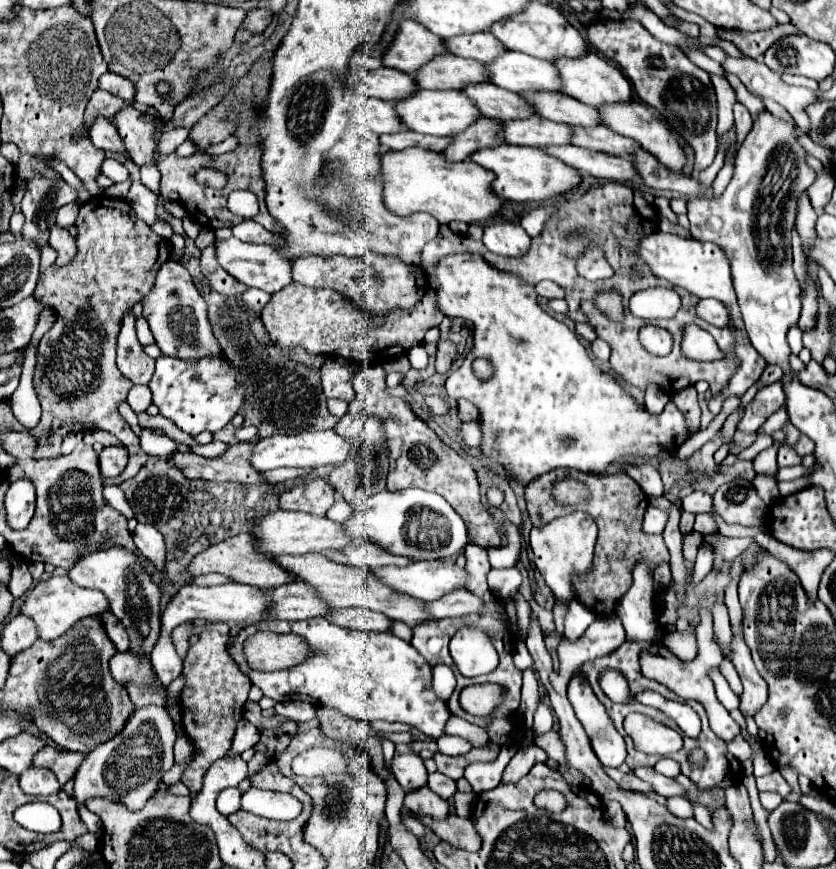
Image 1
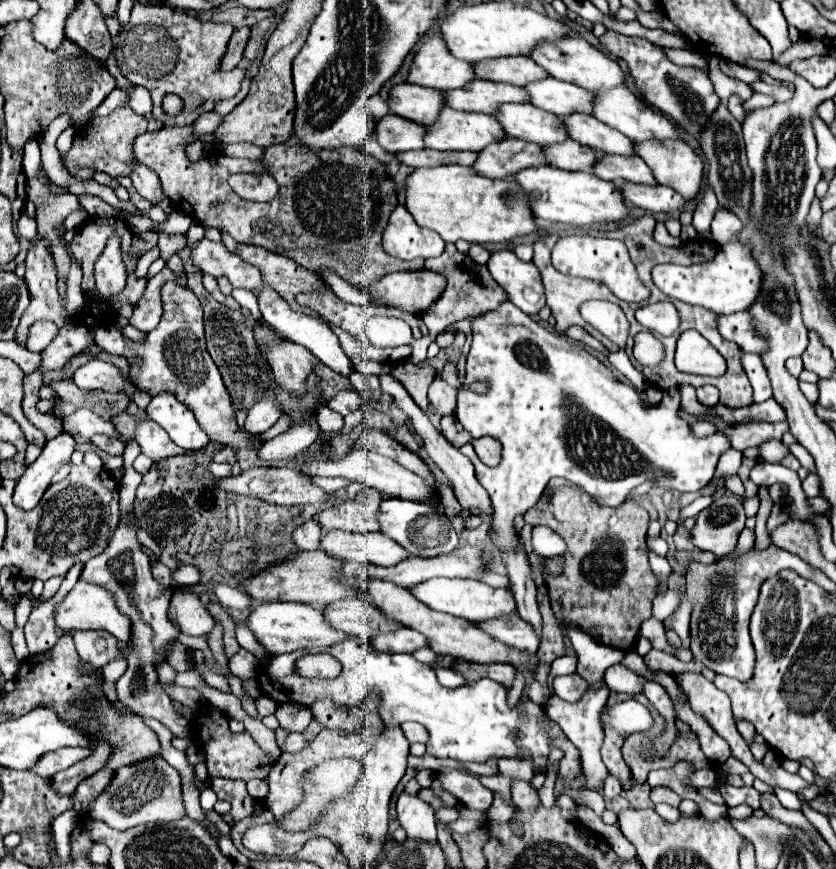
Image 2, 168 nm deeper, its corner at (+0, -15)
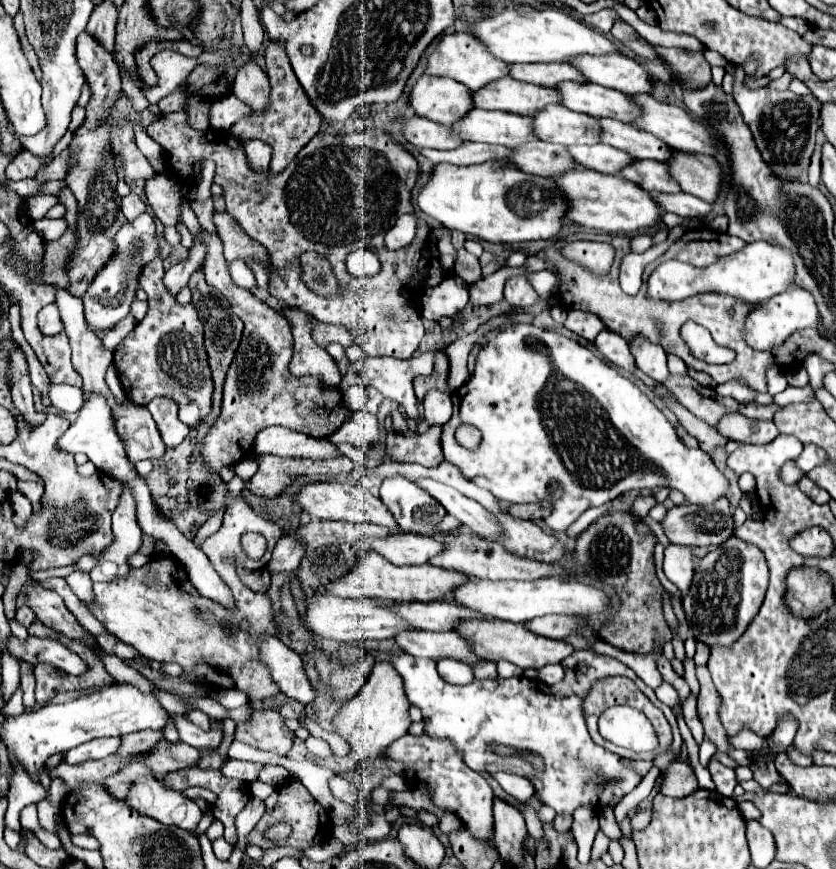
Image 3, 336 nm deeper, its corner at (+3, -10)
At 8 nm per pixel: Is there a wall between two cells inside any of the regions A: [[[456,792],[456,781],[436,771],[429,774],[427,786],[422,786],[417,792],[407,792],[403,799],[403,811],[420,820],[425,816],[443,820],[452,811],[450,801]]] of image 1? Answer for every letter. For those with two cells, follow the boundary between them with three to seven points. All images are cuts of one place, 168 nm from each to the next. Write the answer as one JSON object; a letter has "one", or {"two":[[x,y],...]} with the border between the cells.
{"A":{"two":[[428,785],[433,792],[449,801]]}}

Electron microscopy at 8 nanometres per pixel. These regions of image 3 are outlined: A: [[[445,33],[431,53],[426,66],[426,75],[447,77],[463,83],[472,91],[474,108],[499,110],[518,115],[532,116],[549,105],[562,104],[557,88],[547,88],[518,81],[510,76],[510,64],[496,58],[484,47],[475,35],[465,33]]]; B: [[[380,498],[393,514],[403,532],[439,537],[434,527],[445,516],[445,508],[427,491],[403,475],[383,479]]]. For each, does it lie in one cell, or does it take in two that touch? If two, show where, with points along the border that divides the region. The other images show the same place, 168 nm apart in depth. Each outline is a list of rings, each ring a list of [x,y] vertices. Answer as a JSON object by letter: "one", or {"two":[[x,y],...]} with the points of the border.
{"A":{"two":[[509,76],[493,80],[472,92]]},"B":"one"}

